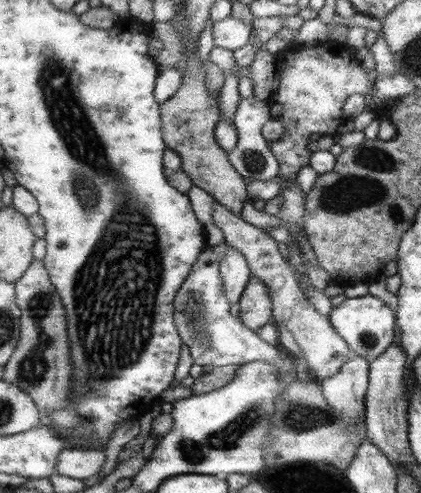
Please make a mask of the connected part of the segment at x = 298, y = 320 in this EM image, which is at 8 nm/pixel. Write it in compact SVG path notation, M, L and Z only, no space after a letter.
M216 200L212 204L212 223L220 228L223 240L232 250L237 250L245 257L251 277L262 281L268 289L268 297L272 303L272 322L282 325L294 337L298 349L302 349L302 357L308 363L308 373L315 383L332 378L338 373L342 364L350 360L354 354L346 342L330 327L329 318L316 312L313 305L300 291L298 281L290 265L286 262L282 247L274 242L262 229L248 225L240 217L220 205Z

